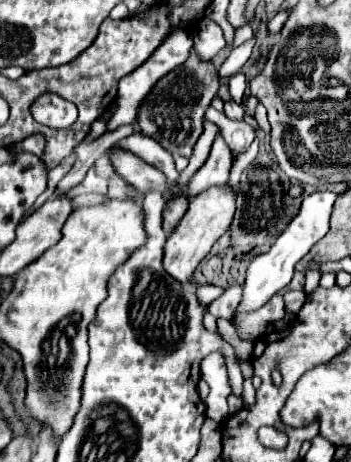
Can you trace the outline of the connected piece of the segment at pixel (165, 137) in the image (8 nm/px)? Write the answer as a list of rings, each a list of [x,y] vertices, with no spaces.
[[[192,48],[190,58],[182,66],[166,74],[162,80],[158,80],[154,90],[150,90],[148,96],[142,100],[136,116],[140,132],[154,138],[170,154],[180,154],[188,158],[192,154],[192,146],[202,134],[204,112],[210,106],[212,98],[218,94],[218,80],[220,78],[216,66],[210,60],[202,60]]]

